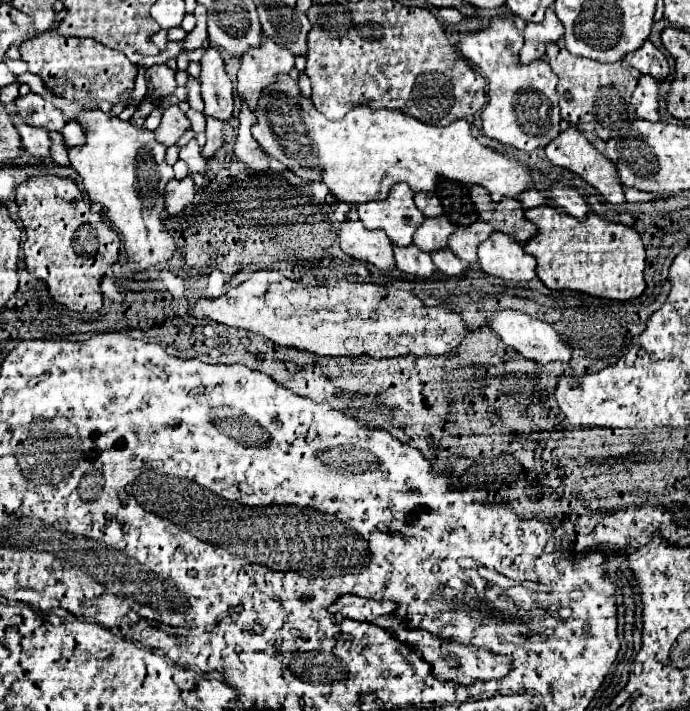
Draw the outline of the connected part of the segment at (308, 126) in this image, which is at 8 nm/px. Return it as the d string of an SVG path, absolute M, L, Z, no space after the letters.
M281 74L277 82L261 94L261 102L257 104L257 122L253 124L253 138L257 144L275 160L283 162L289 170L301 170L301 176L309 182L319 180L325 182L327 188L343 202L369 202L385 198L395 182L407 182L413 192L429 192L435 190L437 180L459 180L467 186L479 184L483 186L493 202L499 202L503 196L519 198L519 194L527 188L533 188L533 176L529 166L507 160L501 152L495 152L483 146L477 138L471 136L471 124L467 120L457 120L449 126L427 126L417 122L413 116L401 110L373 110L365 102L353 106L341 122L329 122L311 102L311 98L301 96L297 80L289 74Z

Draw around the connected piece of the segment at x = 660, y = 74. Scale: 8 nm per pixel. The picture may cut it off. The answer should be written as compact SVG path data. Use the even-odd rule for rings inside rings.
M649 40L641 46L641 50L635 50L633 54L627 54L625 60L639 70L641 74L649 74L657 80L663 80L669 76L669 64L667 58L663 56L663 52L659 52Z

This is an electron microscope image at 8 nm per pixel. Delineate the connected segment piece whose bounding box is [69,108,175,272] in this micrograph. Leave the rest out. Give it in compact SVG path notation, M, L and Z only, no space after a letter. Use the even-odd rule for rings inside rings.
M99 108L81 110L75 120L85 132L85 144L69 148L69 162L77 170L89 198L105 208L111 226L123 238L131 268L135 272L149 270L169 260L175 242L163 226L163 218L167 218L163 188L173 178L173 166L165 162L167 146L157 142L155 132L135 126L129 120L123 122Z

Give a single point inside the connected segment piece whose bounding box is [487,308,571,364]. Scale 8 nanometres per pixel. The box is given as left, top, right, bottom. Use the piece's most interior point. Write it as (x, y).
(536, 340)

